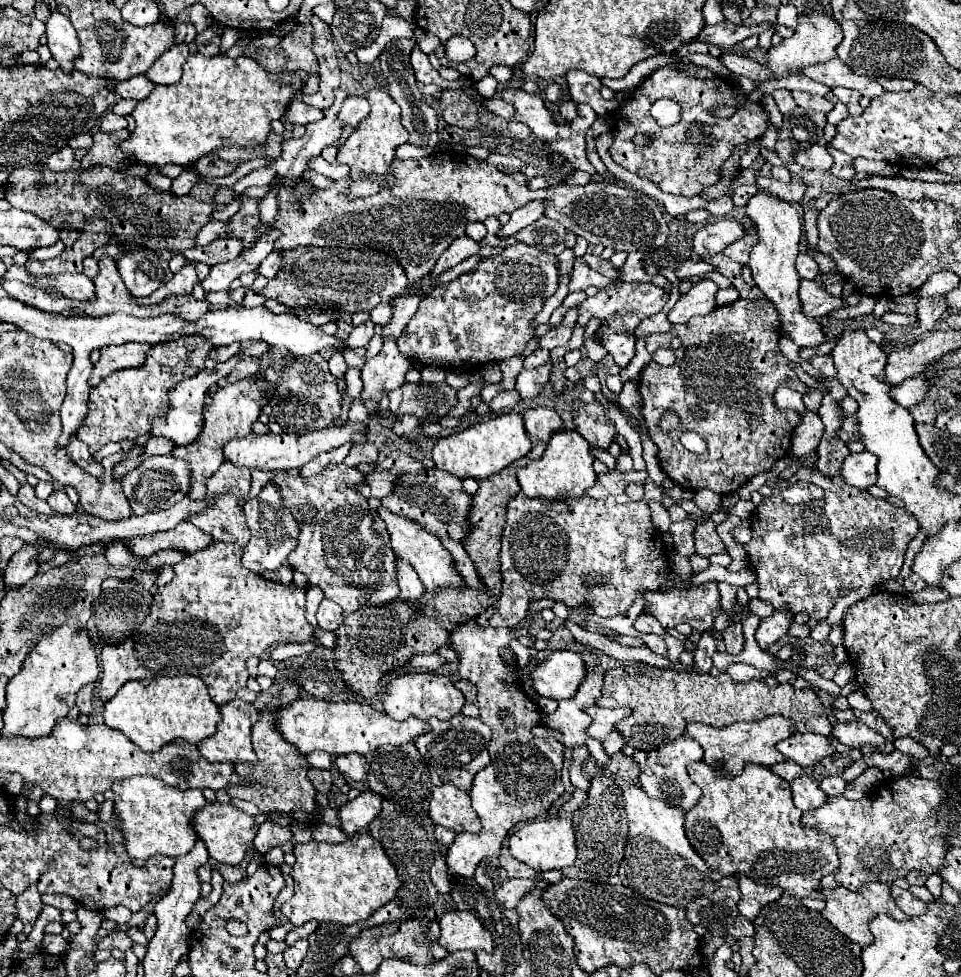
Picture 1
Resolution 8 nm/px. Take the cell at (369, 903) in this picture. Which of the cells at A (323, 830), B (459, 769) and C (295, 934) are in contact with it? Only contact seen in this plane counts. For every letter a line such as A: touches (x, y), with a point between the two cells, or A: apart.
A: touches (328, 841)
B: apart
C: touches (306, 923)

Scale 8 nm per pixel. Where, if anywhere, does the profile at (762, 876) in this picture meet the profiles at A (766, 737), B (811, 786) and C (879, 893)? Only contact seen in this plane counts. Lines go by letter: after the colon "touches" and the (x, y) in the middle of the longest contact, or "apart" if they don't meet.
A: touches (739, 772)
B: touches (793, 800)
C: touches (820, 892)

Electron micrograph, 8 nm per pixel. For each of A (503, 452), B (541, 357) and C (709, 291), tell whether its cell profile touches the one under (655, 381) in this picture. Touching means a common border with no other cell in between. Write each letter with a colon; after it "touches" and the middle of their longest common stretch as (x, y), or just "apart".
A: apart
B: apart
C: touches (695, 316)

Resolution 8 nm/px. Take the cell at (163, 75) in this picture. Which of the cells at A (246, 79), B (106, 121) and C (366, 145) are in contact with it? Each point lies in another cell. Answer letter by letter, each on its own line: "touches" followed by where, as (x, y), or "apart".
A: touches (180, 77)
B: apart
C: apart

